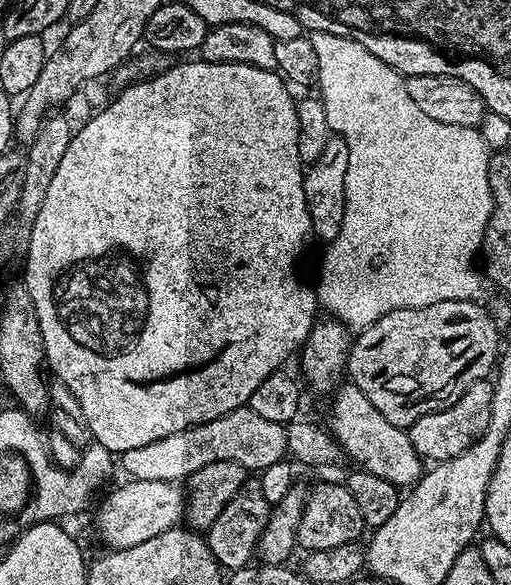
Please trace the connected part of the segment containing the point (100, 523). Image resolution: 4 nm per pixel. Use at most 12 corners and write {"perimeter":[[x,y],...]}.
{"perimeter":[[128,479],[100,503],[104,547],[142,545],[184,518],[179,482]]}

